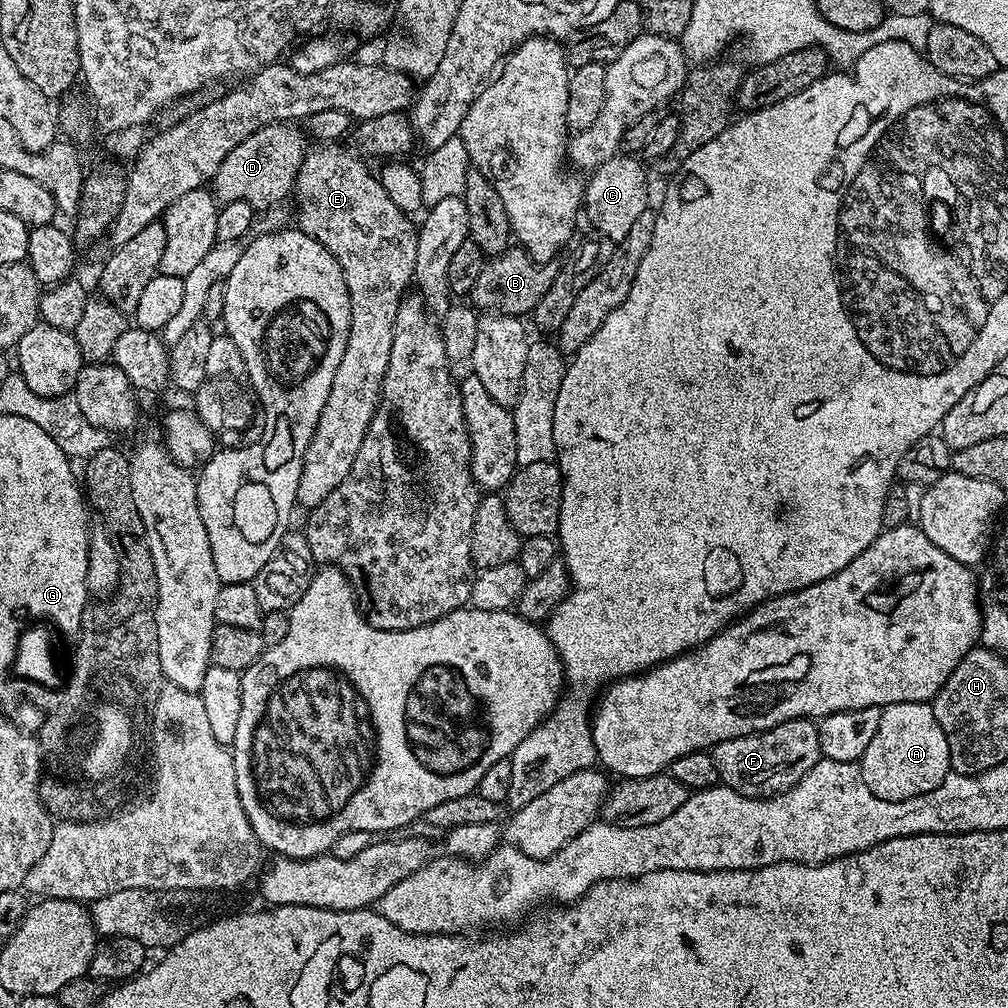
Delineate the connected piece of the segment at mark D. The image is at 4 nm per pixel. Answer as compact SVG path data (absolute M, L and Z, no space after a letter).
M295 123L262 126L226 155L210 181L210 191L220 204L250 202L250 206L257 210L275 209L272 208L275 204L293 195L296 175L309 148L310 140L305 129Z

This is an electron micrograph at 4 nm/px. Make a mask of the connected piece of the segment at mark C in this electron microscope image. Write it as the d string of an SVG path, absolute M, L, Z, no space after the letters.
M617 154L606 160L602 166L591 171L589 180L584 184L584 203L582 205L583 215L588 216L590 223L596 227L595 231L601 236L610 238L613 242L626 238L626 234L634 226L644 212L649 211L648 204L648 176L639 157L632 154Z

